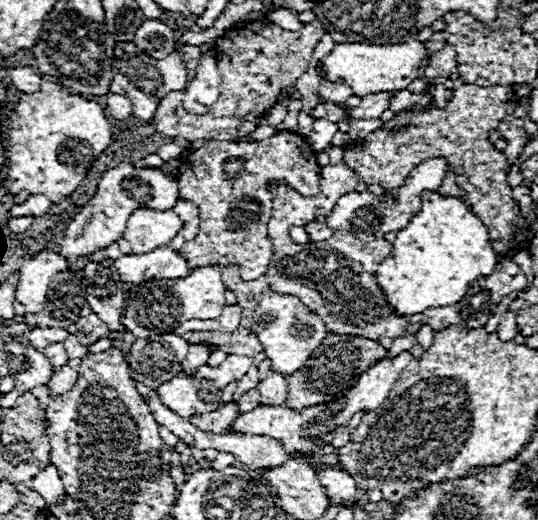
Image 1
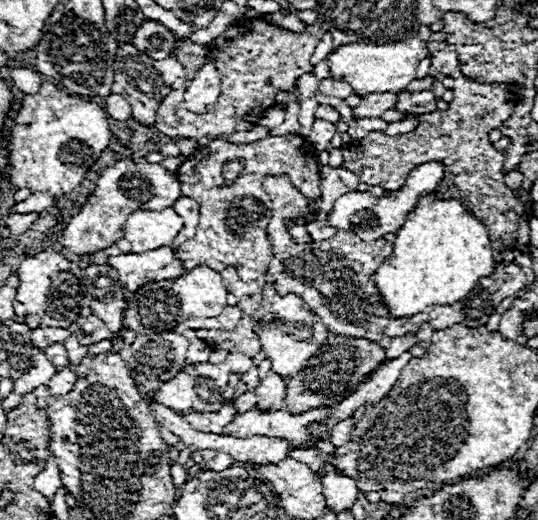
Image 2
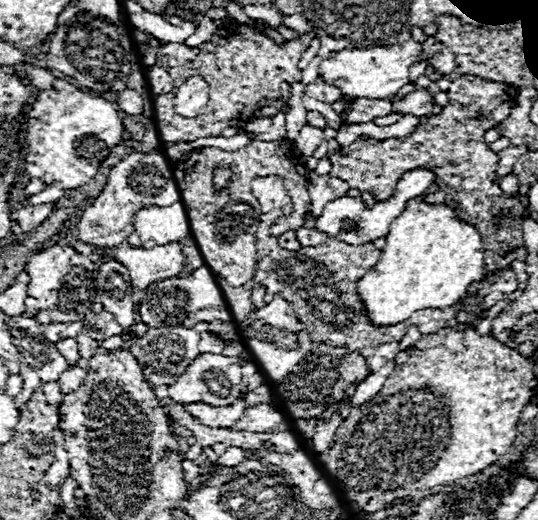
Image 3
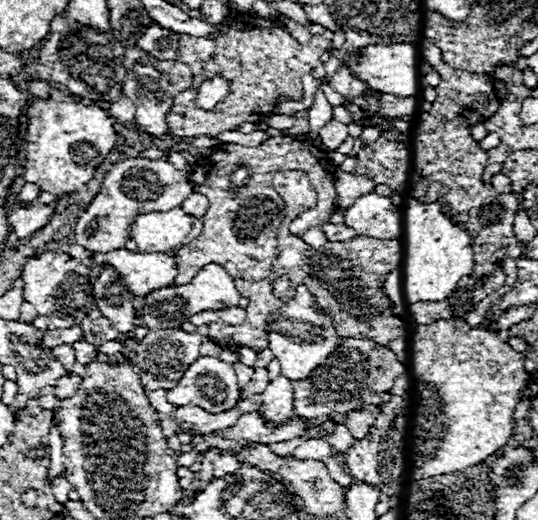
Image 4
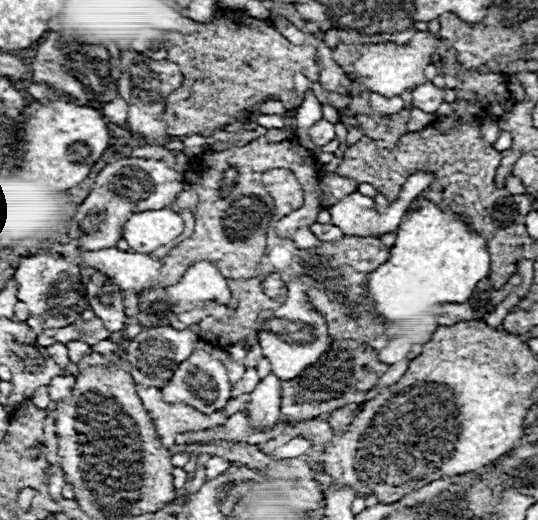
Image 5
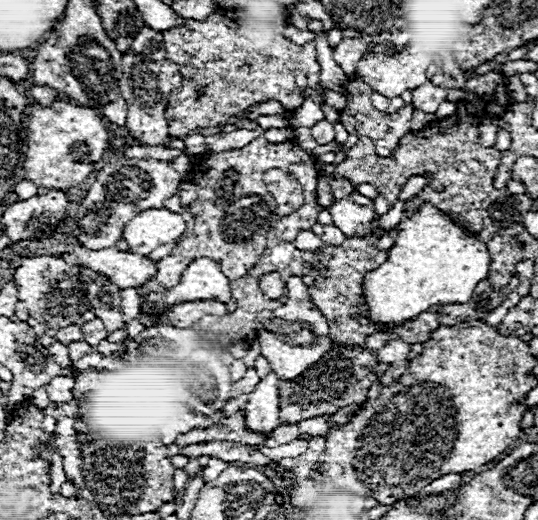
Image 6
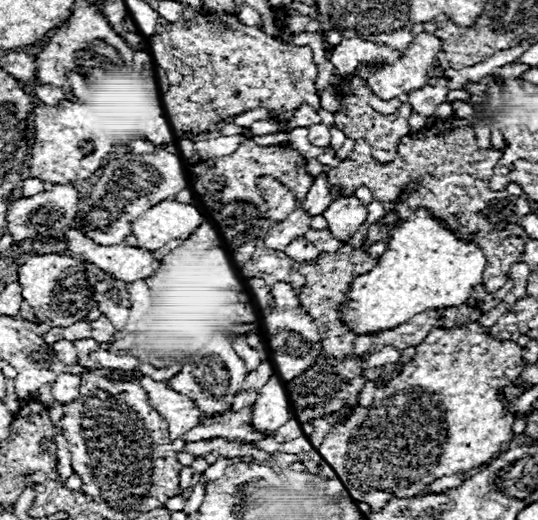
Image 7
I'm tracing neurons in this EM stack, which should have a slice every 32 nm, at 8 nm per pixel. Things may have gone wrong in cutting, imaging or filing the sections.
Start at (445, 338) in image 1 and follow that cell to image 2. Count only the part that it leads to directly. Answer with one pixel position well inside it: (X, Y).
(470, 403)

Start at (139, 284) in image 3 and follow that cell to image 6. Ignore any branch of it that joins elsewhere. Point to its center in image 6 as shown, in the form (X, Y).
(126, 270)

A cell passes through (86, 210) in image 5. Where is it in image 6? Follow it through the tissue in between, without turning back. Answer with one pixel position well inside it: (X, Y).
(122, 189)

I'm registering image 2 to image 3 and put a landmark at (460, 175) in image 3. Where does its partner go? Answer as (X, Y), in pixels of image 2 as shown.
(465, 172)

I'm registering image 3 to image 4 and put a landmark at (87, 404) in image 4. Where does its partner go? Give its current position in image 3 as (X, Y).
(92, 399)

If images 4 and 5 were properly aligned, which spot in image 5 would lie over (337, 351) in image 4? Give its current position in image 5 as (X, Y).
(327, 350)

